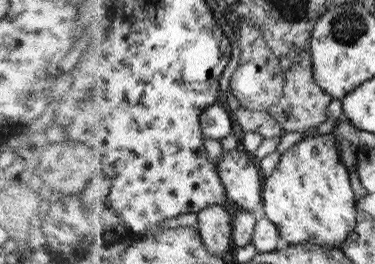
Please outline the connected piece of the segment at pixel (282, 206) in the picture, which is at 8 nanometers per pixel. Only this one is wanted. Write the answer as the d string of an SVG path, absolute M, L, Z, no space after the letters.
M333 131L329 134L309 136L295 144L284 153L278 170L264 181L265 217L272 219L281 230L282 238L287 245L301 245L306 242L319 246L341 248L355 227L355 195L349 183L346 165L341 163L339 138Z

